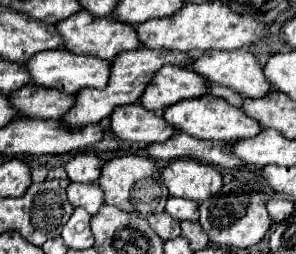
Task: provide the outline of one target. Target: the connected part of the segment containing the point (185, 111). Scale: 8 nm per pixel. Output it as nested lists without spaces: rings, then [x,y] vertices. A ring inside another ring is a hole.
[[[200,96],[200,98],[188,98],[184,102],[178,102],[176,106],[168,106],[168,110],[162,112],[166,122],[176,126],[178,132],[186,132],[200,140],[220,140],[220,142],[234,142],[238,138],[252,138],[260,132],[260,124],[246,116],[240,108],[228,104],[224,98],[214,96]]]

